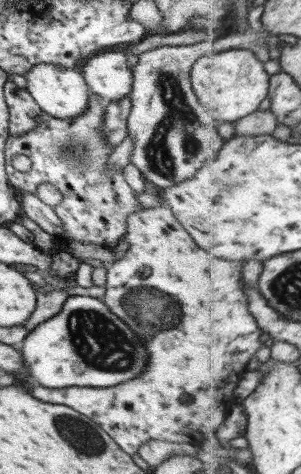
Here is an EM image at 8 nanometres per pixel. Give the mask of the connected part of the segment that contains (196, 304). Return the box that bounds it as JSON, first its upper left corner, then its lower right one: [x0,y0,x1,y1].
[32,208,264,456]

